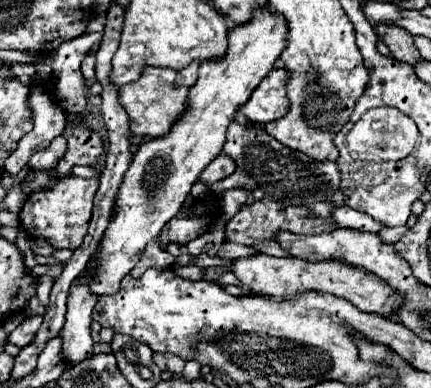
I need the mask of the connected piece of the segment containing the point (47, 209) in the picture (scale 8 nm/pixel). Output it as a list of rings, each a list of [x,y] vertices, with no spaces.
[[[67,176],[55,184],[51,190],[35,192],[27,196],[23,210],[19,212],[19,224],[27,232],[27,236],[47,240],[55,248],[75,250],[81,246],[83,236],[87,234],[87,224],[91,218],[93,196],[97,192],[99,180],[87,180],[77,176]]]

